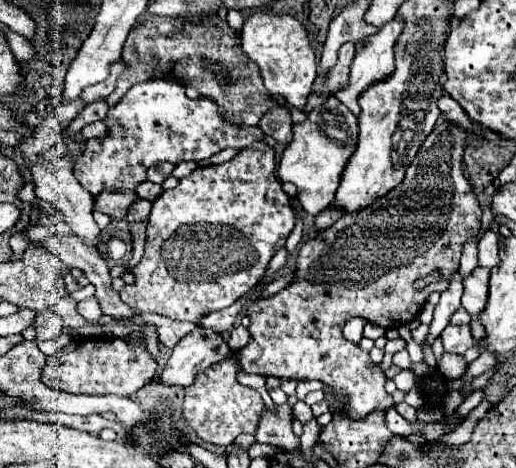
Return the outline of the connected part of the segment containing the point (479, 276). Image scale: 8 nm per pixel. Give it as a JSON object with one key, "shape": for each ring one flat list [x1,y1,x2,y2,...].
{"shape":[[476,267,466,279,464,279,464,295,462,295,462,307,470,313,472,323,478,327,478,339,482,339,484,327,478,321,478,315,484,311,486,301,488,301,488,279,490,279,490,269,486,267]]}

